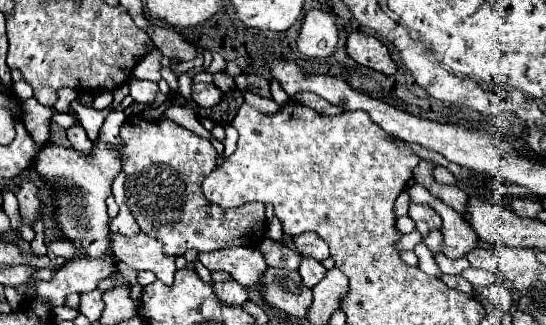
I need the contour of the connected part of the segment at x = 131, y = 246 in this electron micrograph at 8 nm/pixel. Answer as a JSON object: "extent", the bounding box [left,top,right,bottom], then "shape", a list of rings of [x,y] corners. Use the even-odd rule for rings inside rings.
{"extent":[111,232,175,284],"shape":[[[139,232],[133,236],[111,234],[111,248],[113,254],[135,270],[149,270],[153,272],[163,284],[173,284],[175,274],[175,260],[165,256],[161,250],[161,242]]]}

